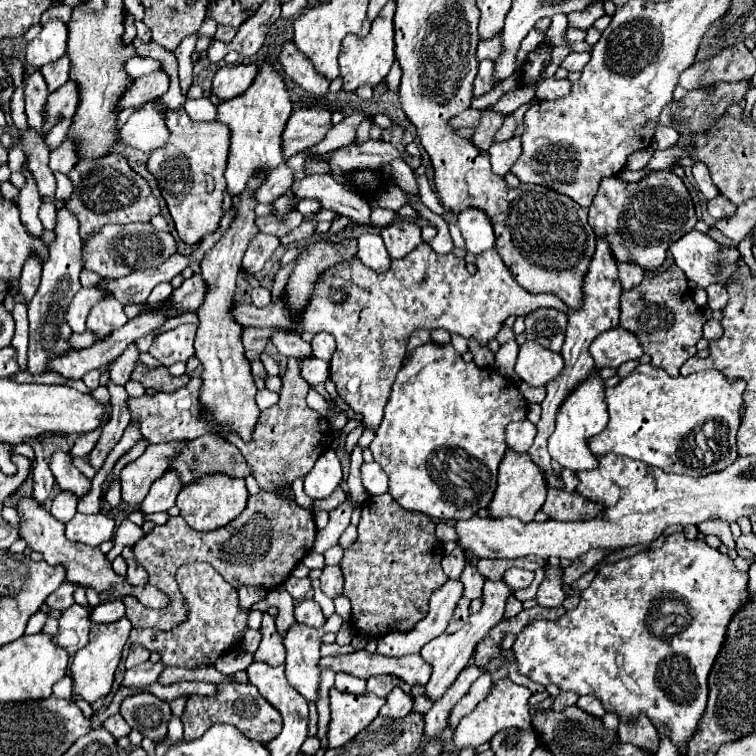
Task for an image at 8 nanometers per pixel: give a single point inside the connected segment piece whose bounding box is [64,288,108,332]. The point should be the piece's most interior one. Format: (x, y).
(76, 314)

